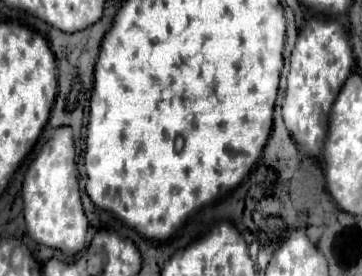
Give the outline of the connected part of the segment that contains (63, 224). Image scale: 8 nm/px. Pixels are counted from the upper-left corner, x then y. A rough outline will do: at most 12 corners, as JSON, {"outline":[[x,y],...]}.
{"outline":[[71,128],[31,162],[23,212],[33,242],[79,254],[89,222]]}

